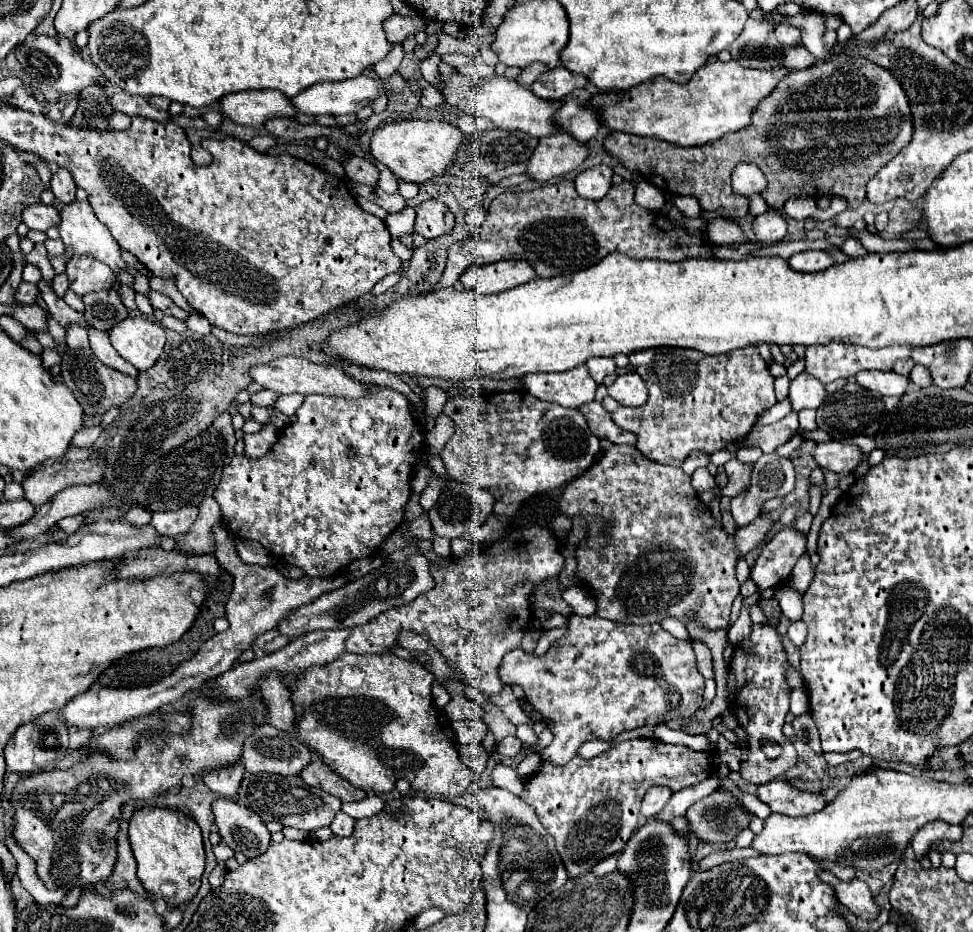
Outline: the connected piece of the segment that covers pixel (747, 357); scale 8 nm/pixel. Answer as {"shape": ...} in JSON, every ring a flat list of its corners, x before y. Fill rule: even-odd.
{"shape":[[756,347,730,351,728,355,704,355,680,351,680,359,642,363,640,353,630,355,630,365,648,385,648,401,642,407,618,407,612,419,618,427,638,437,636,447,662,465,680,467,692,451,714,453,740,443,762,411,776,403,774,377]]}

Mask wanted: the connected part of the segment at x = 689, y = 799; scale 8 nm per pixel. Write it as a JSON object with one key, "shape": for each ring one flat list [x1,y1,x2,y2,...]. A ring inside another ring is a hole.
{"shape":[[710,775,708,781,698,783,696,787,690,787,690,789,686,789,686,791,678,791,678,793,674,793,674,795,672,795,672,801,668,801,666,807,664,807,664,811,660,811,654,819,660,819,660,821,670,823,674,817,684,815,686,809,688,809,694,801,702,799,704,795,708,795,708,793,716,791,716,787,720,787,720,779,714,783,712,777,714,777,714,775]]}

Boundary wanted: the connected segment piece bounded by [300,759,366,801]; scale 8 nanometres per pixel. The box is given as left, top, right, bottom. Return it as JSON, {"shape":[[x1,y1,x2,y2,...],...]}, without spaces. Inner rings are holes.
{"shape":[[314,759,302,773,300,777,304,779,304,783,312,785,312,787,320,787,326,793,338,797,340,801,360,801,366,797,366,793,358,787,352,787,352,783,348,783,346,779,338,777,328,765,324,765,320,759]]}

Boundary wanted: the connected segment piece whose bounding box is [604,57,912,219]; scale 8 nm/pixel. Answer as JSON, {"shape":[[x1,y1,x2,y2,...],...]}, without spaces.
{"shape":[[834,57,830,61,816,61,812,67,794,71,786,75,784,81,776,85,776,91,752,111,752,123,732,135,724,135,716,143,704,147,676,147,662,139,638,137,630,133,610,133,604,137,604,149,620,159,620,163,662,189,666,195,690,195,696,197,702,211,714,211,722,217,744,217,748,213,748,199,736,195,730,189,732,169,740,161,756,163,766,179,768,189,764,199,770,209,782,211,782,205,792,197,844,197,848,207,854,209,864,201,866,183,880,167,892,161,902,147,910,143,912,119,906,105,906,95,896,77,878,67,872,61,860,57]]}

